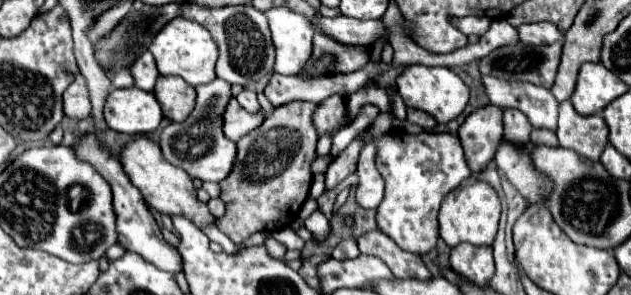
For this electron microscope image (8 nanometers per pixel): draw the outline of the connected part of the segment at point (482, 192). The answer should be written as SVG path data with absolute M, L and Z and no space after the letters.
M467 177L459 187L447 193L447 197L443 199L443 205L439 211L439 235L449 247L455 247L459 243L491 245L497 233L499 215L501 215L501 203L495 189L485 181Z

